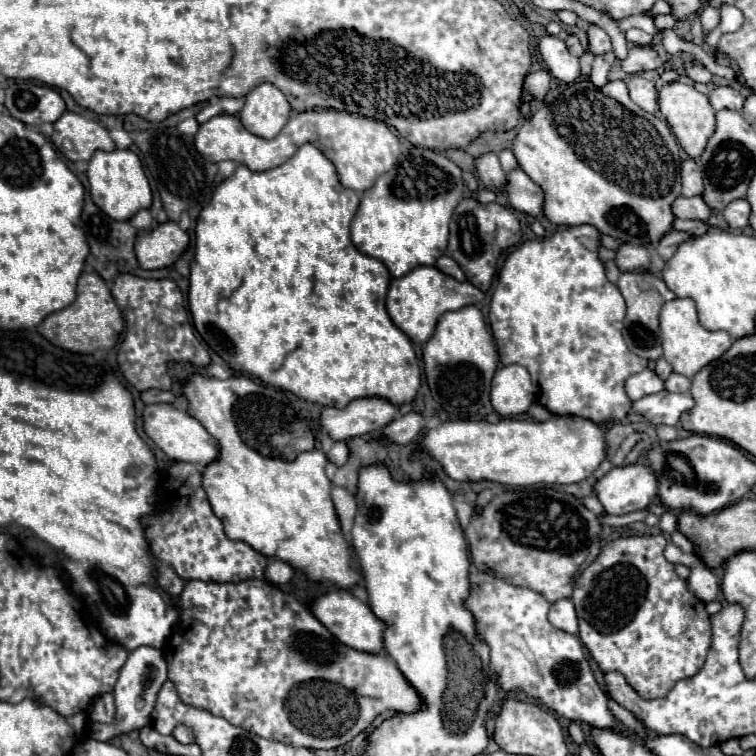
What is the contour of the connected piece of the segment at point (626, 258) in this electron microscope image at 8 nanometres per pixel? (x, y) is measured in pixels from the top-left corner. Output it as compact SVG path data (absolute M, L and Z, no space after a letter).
M622 243L616 251L614 263L618 265L620 271L632 271L632 273L642 273L650 265L650 253L646 247L640 245L630 245Z

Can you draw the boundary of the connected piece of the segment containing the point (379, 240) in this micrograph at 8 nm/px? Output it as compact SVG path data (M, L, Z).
M412 147L410 151L400 155L398 163L388 173L378 177L372 189L364 191L358 213L352 221L352 243L362 253L380 259L390 269L392 277L402 277L418 265L434 265L448 245L450 217L462 193L464 193L464 181L462 181L462 171L456 163L452 163L438 151Z

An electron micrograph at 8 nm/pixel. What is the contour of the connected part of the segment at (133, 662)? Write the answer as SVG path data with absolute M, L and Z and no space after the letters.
M138 647L128 653L126 663L120 669L118 683L114 687L114 697L116 697L116 719L112 724L96 724L97 727L90 729L90 737L96 741L110 741L116 735L128 733L128 731L138 731L150 721L150 713L156 703L156 695L164 681L168 679L166 671L166 659L160 649L150 649L150 647Z

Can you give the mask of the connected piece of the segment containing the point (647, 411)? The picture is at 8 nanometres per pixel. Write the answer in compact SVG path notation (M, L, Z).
M654 393L646 395L640 401L633 402L630 412L644 415L652 425L678 425L682 413L690 411L694 407L694 399L690 393Z

